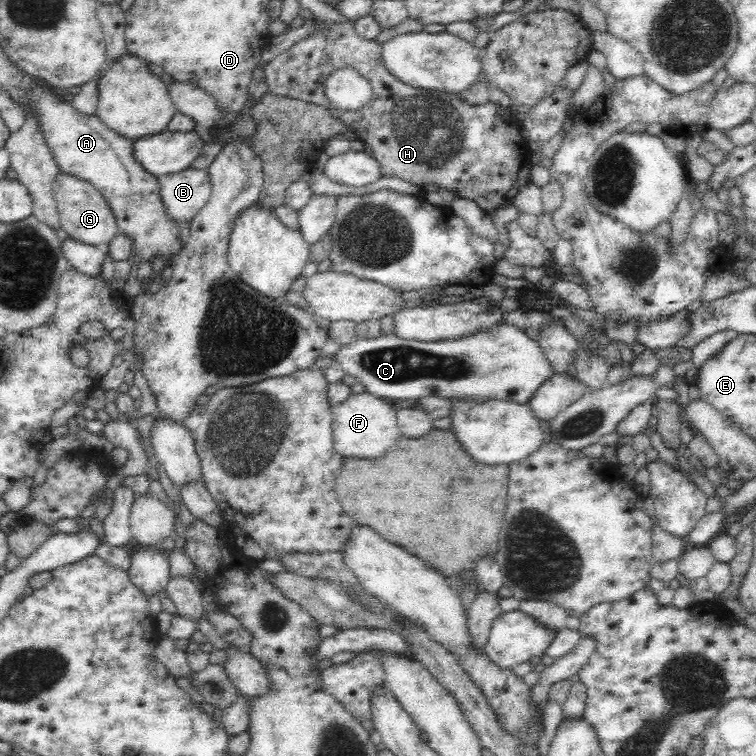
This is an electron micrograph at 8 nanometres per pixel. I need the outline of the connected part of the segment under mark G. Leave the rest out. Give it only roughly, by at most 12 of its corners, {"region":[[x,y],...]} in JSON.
{"region":[[60,172],[53,197],[74,240],[105,247],[119,232],[87,180]]}

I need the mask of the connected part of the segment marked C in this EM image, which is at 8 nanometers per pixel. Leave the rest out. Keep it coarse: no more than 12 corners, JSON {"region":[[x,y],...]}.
{"region":[[503,320],[444,342],[359,336],[331,357],[371,395],[526,404],[555,375]]}

